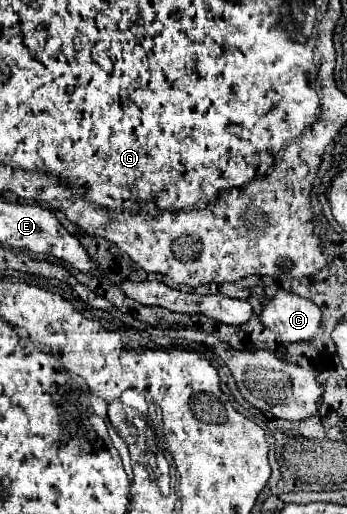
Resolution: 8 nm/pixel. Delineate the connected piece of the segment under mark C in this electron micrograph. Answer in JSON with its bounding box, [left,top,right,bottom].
[261,291,321,343]

